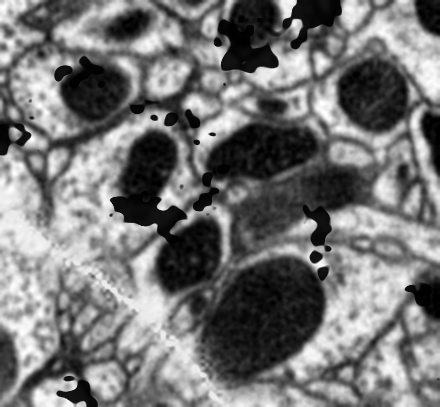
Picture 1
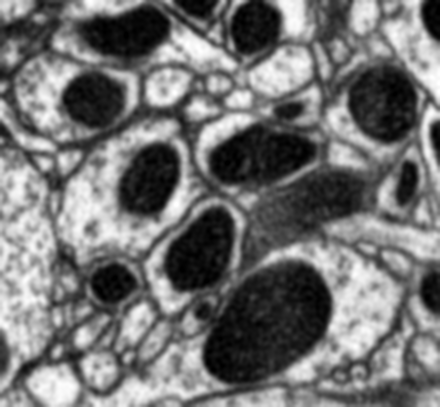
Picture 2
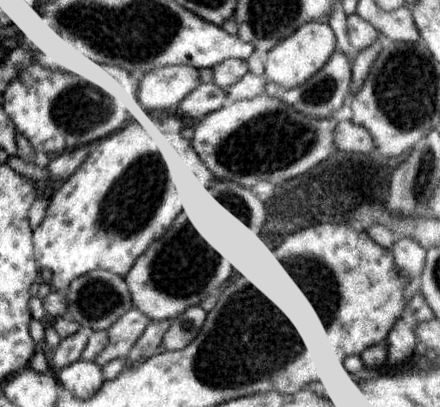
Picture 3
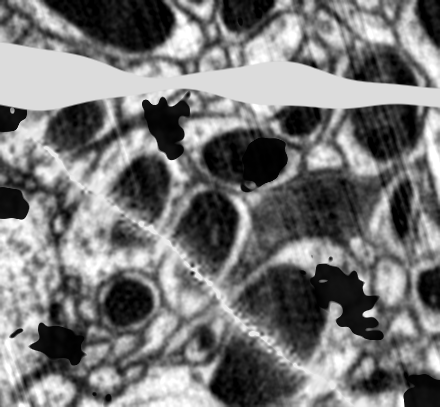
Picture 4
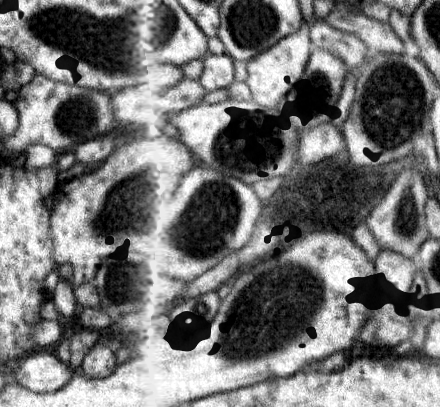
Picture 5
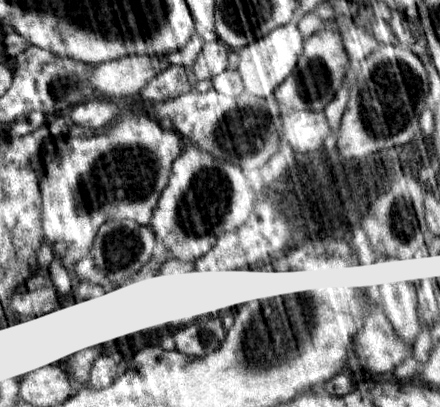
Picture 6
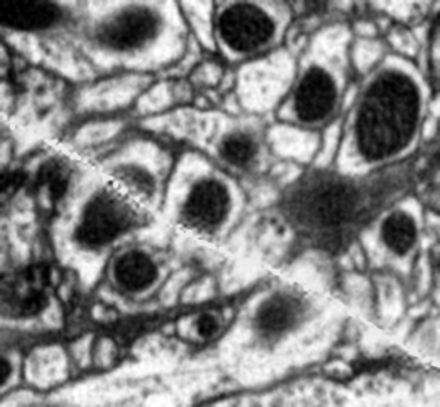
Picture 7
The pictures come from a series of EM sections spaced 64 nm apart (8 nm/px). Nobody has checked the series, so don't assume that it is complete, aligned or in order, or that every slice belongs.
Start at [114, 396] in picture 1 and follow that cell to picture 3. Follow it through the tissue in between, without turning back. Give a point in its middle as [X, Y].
[83, 379]

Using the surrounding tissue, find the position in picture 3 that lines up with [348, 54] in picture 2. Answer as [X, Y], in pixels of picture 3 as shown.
[369, 35]

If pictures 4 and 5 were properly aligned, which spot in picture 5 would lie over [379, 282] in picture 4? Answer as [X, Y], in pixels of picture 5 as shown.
[385, 266]

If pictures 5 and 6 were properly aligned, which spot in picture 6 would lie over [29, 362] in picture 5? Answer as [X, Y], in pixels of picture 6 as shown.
[35, 377]

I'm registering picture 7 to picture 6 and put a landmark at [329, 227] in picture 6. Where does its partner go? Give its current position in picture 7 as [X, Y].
[325, 233]

